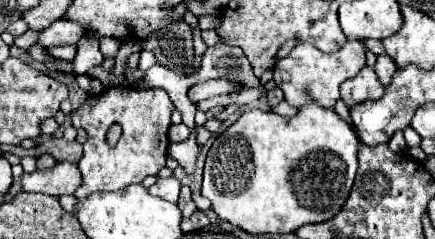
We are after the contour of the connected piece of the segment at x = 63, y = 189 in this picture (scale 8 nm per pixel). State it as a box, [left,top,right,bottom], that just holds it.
[21,163,83,195]

